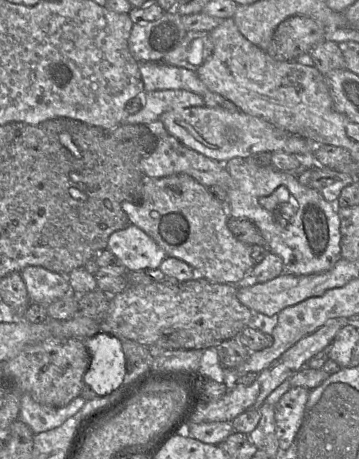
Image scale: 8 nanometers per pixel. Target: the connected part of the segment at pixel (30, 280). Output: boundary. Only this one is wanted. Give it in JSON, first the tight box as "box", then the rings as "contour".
{"box":[20,266,70,305],"contour":[[[28,266],[20,271],[30,301],[48,305],[70,293],[67,276],[39,266]]]}

